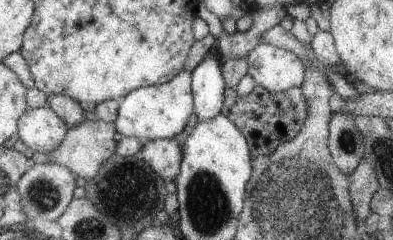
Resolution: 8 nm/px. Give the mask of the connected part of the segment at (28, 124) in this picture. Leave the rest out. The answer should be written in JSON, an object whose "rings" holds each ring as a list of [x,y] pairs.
{"rings":[[[49,106],[30,108],[18,121],[18,135],[34,153],[56,150],[67,130],[66,123]]]}

